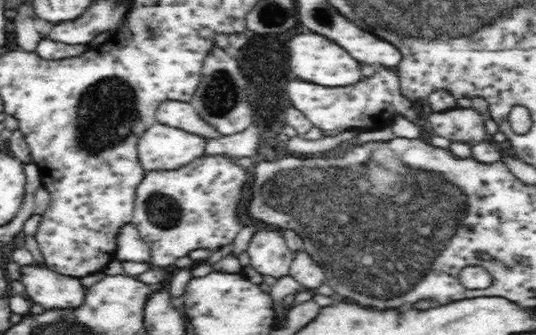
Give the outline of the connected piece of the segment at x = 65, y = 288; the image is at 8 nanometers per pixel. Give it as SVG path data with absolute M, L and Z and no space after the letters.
M38 264L21 268L27 297L47 310L77 310L85 302L85 288L79 278L63 278Z

